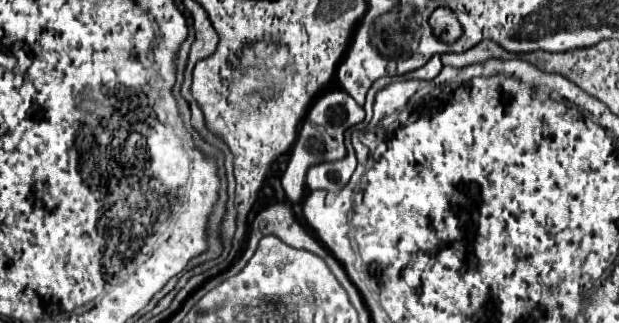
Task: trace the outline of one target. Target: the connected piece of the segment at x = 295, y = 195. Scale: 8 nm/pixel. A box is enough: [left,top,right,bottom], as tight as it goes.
[281,89,365,203]

